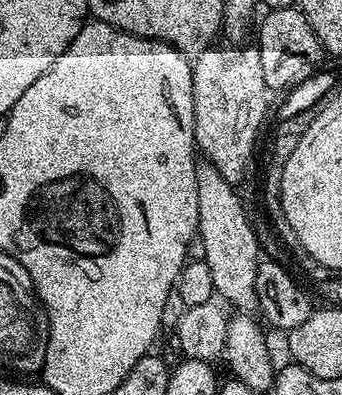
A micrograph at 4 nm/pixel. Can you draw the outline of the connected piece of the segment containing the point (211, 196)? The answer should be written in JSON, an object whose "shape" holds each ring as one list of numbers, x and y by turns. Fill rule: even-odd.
{"shape":[[209,163,199,164,196,171,196,195,198,196,198,232,196,237,203,241,205,248,204,261,208,263,208,271,212,271,212,283,215,294,227,306,235,305,235,310,250,315,258,308,258,296,256,295,256,271,260,254,258,254,258,237,246,218,246,209,238,198,239,190,230,185,222,175]]}

